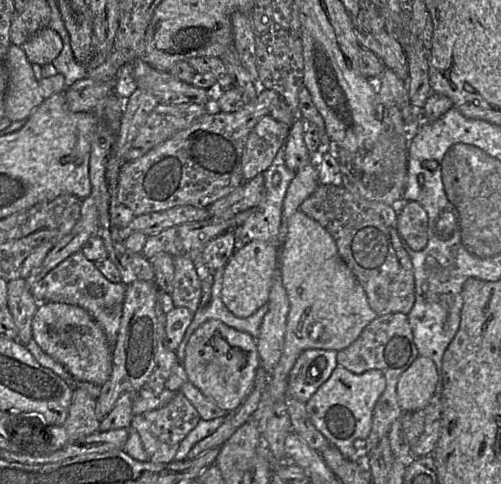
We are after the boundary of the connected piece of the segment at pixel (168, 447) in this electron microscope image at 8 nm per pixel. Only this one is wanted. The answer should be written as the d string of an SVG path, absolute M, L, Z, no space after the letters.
M178 391L174 398L164 406L133 416L131 427L141 438L143 447L149 456L149 462L164 464L174 461L183 439L201 420L193 404Z

